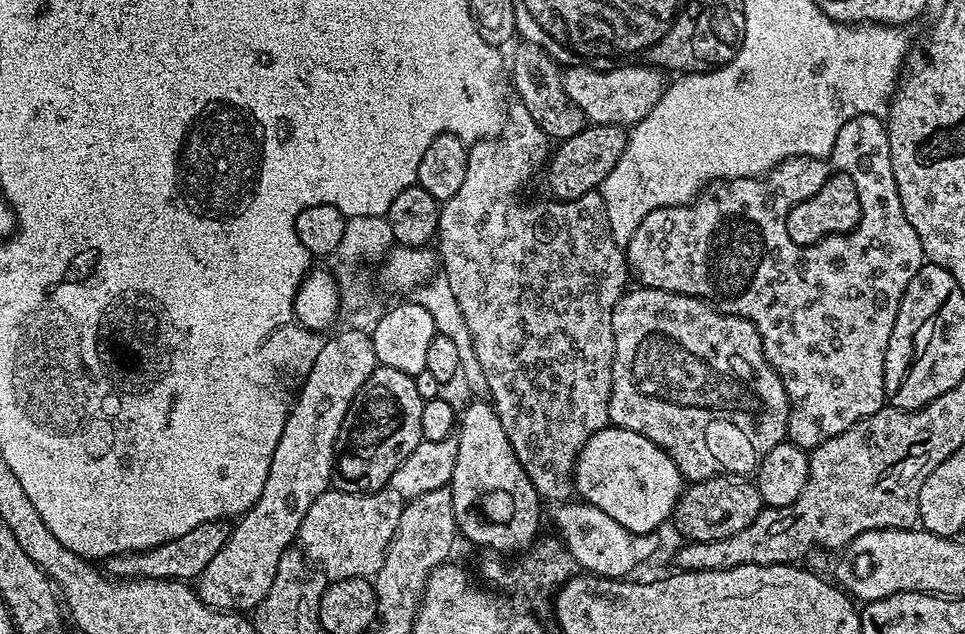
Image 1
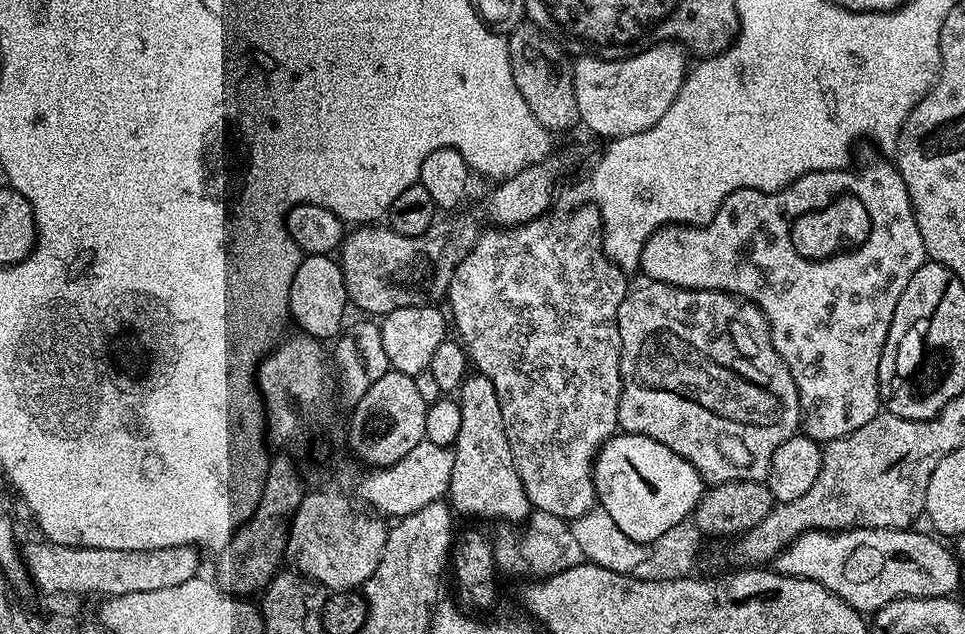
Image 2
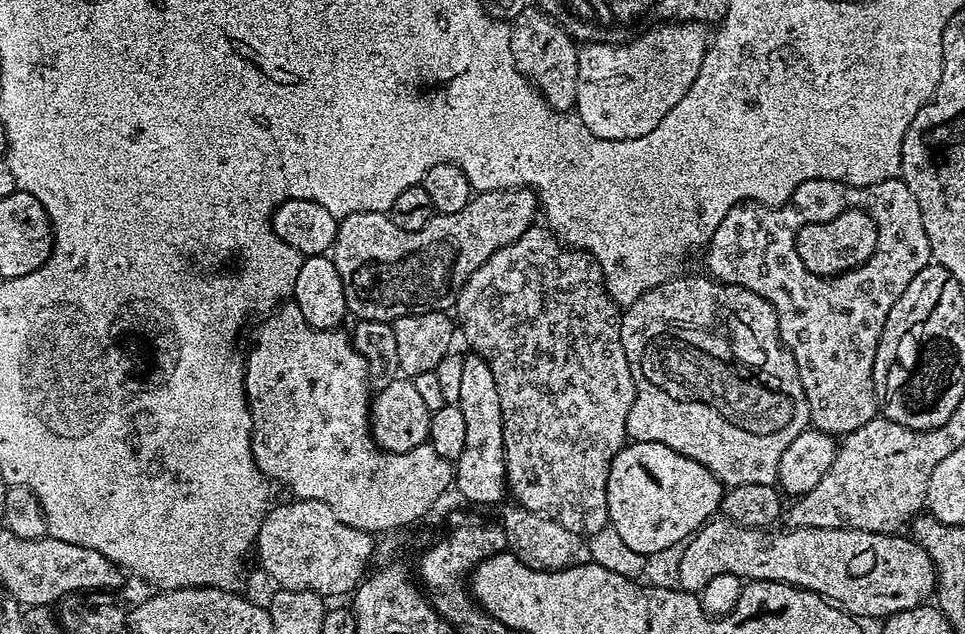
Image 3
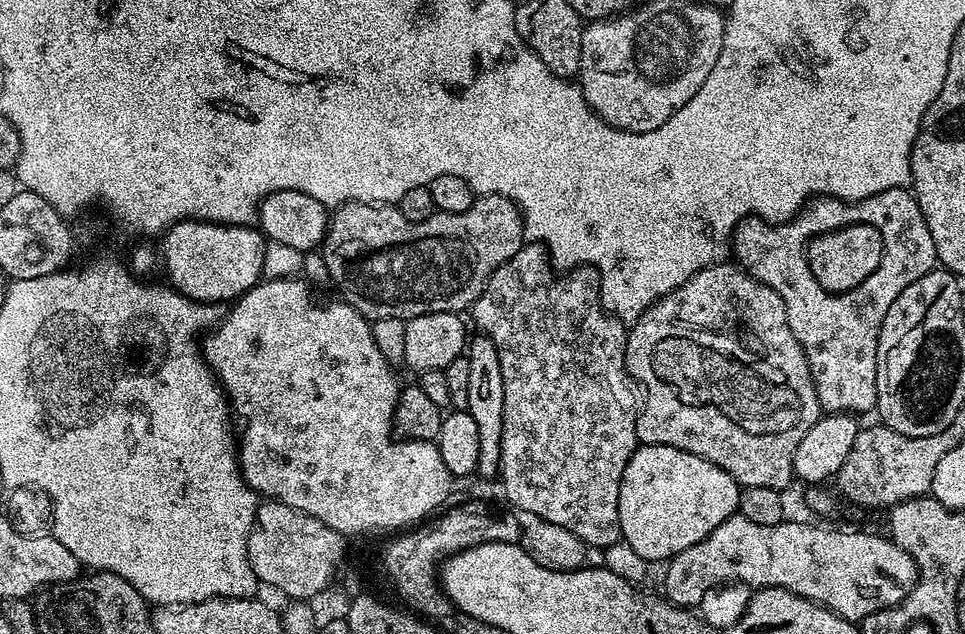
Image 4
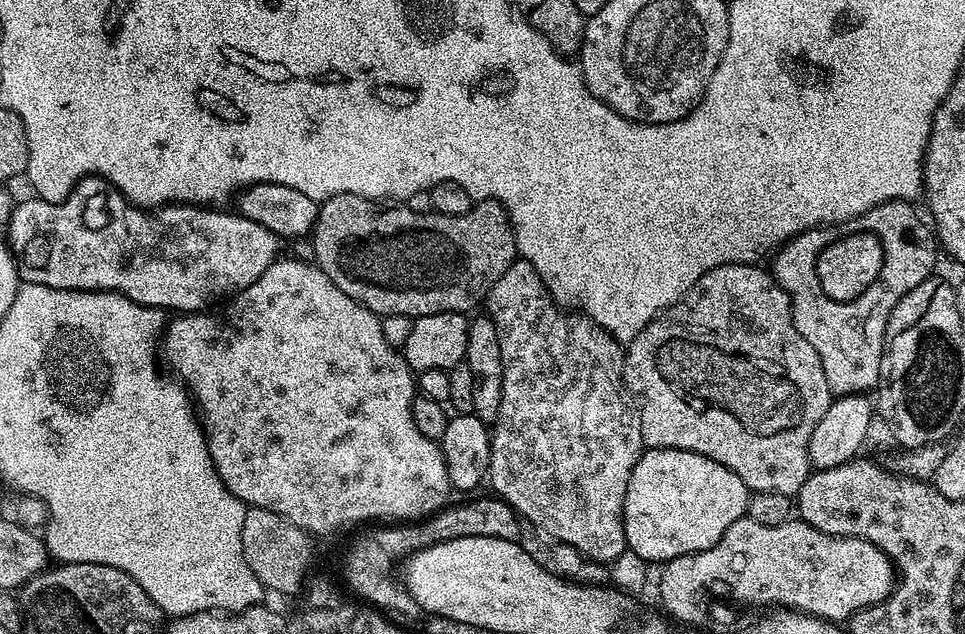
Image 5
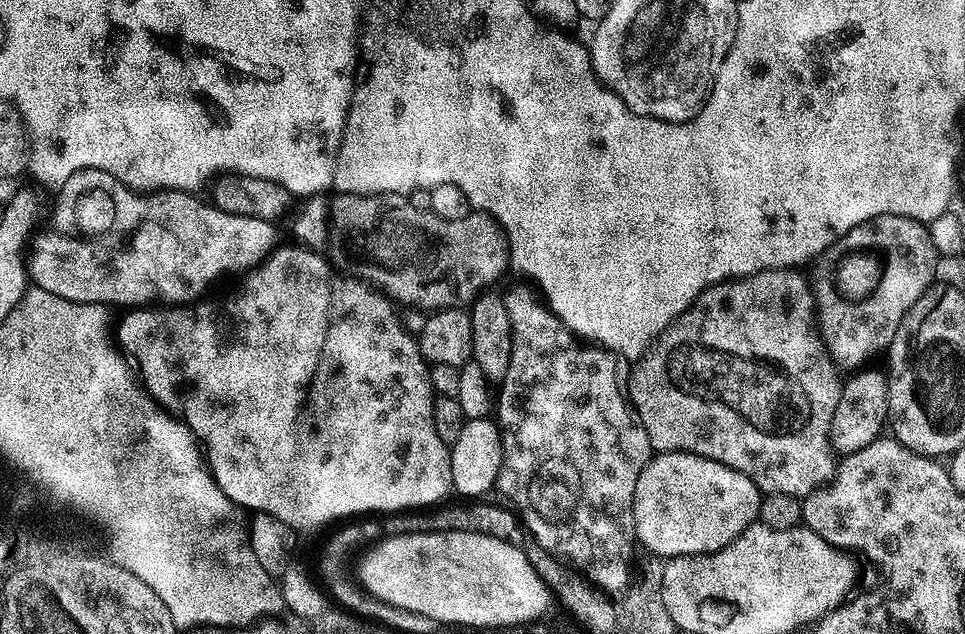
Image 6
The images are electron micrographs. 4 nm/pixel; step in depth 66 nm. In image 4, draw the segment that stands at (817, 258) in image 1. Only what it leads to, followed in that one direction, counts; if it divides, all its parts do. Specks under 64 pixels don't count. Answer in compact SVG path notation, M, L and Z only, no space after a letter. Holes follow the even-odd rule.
M907 187L882 190L870 197L870 210L882 210L882 240L884 253L882 262L878 262L878 270L870 274L863 282L848 292L828 292L810 274L807 247L812 239L808 232L808 212L803 208L790 220L783 224L773 224L759 216L746 216L736 226L730 241L730 252L735 263L758 282L770 286L782 298L786 306L786 322L790 322L790 330L798 340L806 362L810 366L812 381L818 394L821 409L828 414L861 414L872 412L876 406L876 363L878 362L878 338L882 330L882 322L886 318L886 310L894 306L894 298L910 286L910 282L918 282L927 272L937 267L934 238L930 238L930 230L926 226L926 218L918 206L915 195Z

